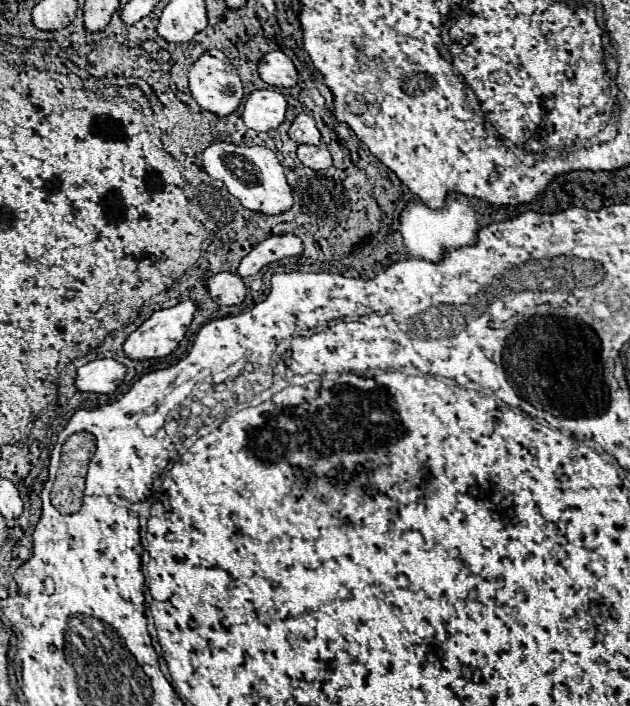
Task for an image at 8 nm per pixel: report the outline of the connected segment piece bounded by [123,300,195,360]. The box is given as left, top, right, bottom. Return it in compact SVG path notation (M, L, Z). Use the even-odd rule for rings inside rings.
M183 300L173 308L157 310L143 322L123 344L123 352L131 360L151 360L169 356L193 320L193 300Z

